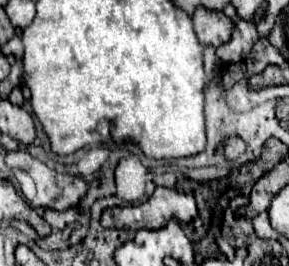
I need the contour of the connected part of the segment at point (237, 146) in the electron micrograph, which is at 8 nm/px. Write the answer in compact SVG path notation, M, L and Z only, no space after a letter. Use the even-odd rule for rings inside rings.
M229 138L229 140L225 142L225 156L227 156L229 160L239 158L243 152L245 152L245 142L243 142L241 138Z

